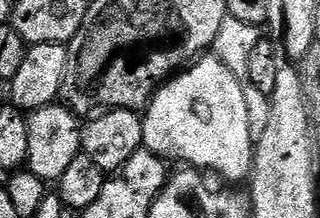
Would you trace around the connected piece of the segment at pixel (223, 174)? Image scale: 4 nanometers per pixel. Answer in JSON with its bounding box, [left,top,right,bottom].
[143,53,254,185]

